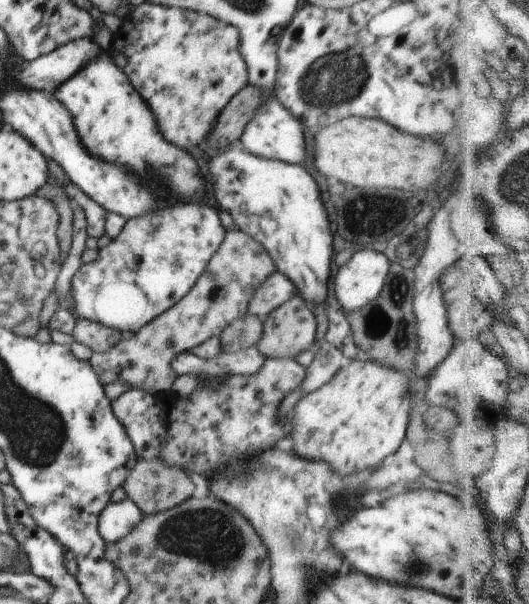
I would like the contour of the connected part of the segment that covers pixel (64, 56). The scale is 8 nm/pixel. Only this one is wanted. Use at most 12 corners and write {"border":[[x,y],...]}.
{"border":[[82,37],[26,62],[16,83],[54,91],[104,53]]}

